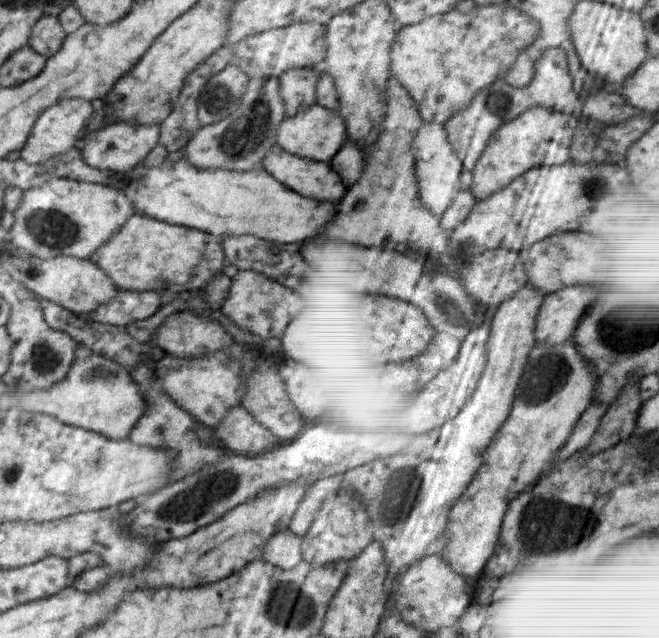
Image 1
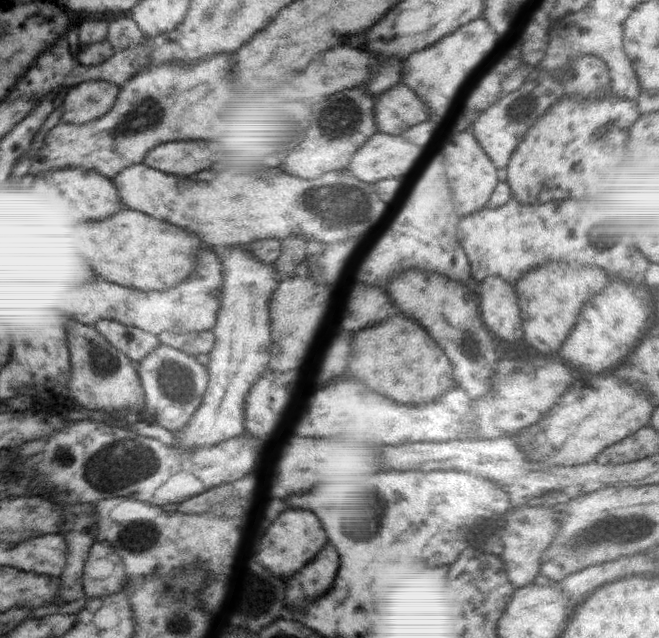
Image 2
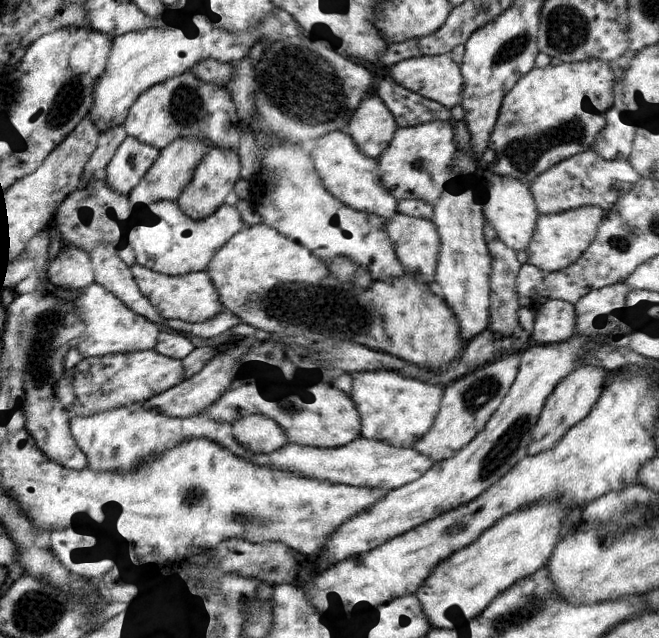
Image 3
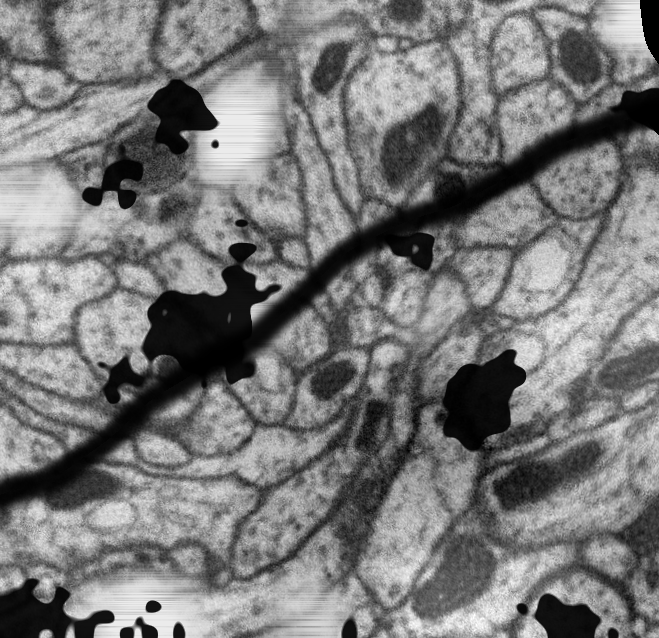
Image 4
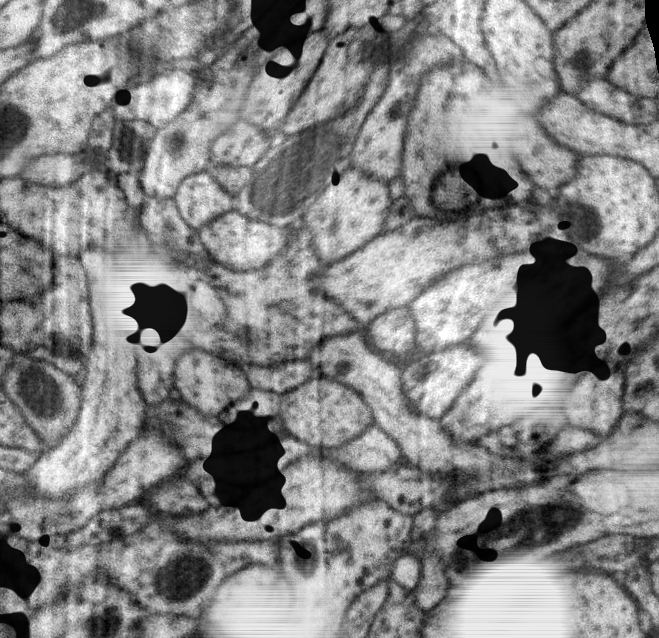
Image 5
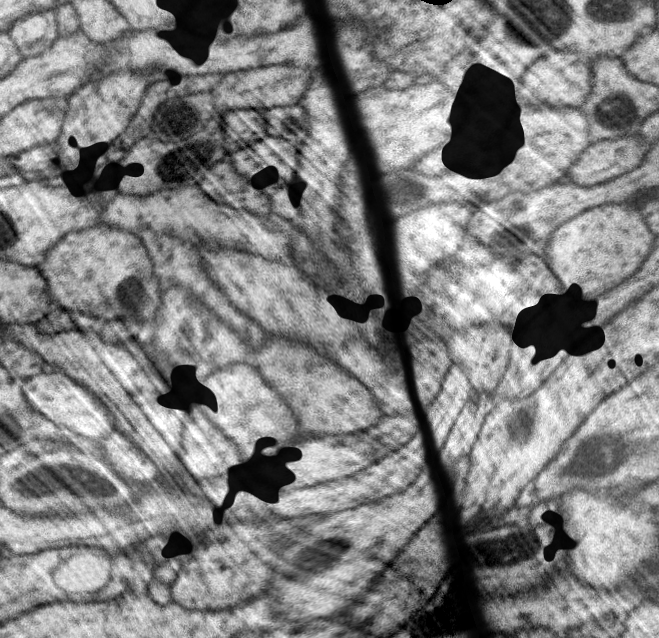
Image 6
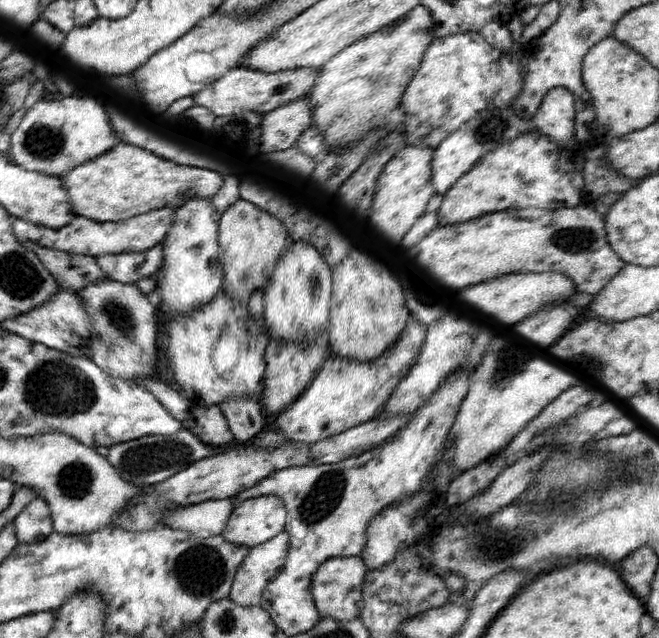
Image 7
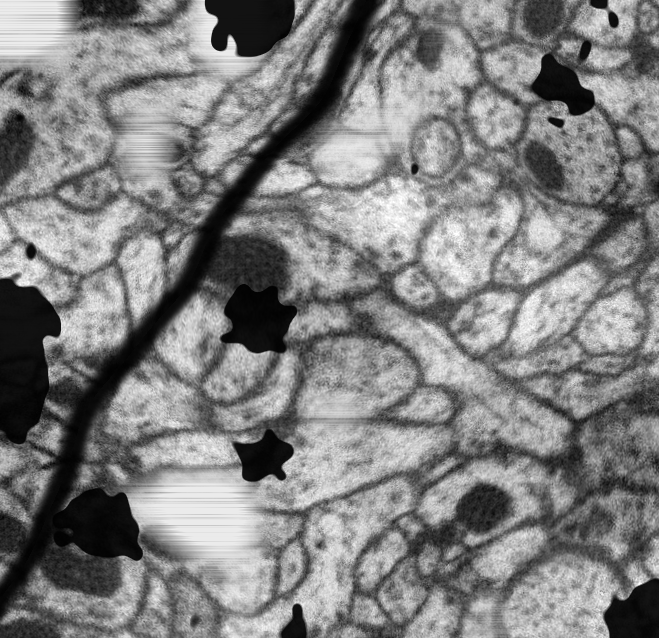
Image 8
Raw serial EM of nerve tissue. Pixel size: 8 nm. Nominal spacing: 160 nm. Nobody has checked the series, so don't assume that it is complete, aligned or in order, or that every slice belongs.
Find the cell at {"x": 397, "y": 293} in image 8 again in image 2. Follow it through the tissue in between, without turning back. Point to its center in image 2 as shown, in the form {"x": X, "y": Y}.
{"x": 500, "y": 309}

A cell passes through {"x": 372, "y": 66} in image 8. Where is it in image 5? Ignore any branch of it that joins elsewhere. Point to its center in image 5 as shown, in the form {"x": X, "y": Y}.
{"x": 379, "y": 142}

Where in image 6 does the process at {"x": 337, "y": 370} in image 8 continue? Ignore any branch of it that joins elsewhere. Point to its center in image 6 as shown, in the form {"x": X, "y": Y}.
{"x": 335, "y": 405}

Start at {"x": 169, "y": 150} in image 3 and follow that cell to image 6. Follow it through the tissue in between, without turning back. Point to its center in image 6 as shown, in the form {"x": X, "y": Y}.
{"x": 100, "y": 113}

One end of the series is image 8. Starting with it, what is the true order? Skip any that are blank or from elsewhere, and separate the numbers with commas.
8, 5, 2, 7, 1, 6, 4, 3

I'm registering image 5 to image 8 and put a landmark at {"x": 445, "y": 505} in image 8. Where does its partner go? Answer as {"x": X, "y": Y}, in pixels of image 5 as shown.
{"x": 426, "y": 549}

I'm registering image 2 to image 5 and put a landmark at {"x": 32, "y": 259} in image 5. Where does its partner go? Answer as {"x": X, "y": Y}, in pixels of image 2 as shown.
{"x": 150, "y": 246}

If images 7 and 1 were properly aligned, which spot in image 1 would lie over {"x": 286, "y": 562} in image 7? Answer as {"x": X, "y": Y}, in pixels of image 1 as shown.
{"x": 374, "y": 581}

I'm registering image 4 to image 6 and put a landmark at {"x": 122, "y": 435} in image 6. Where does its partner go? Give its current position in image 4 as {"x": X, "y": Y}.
{"x": 147, "y": 431}

